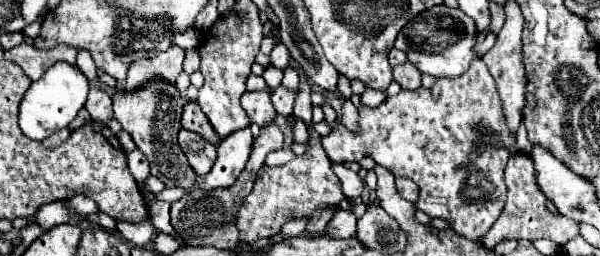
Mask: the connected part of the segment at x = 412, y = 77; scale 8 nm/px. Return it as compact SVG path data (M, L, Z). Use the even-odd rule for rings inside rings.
M409 61L403 65L393 67L393 79L403 87L403 89L419 89L421 87L421 73L411 65Z

